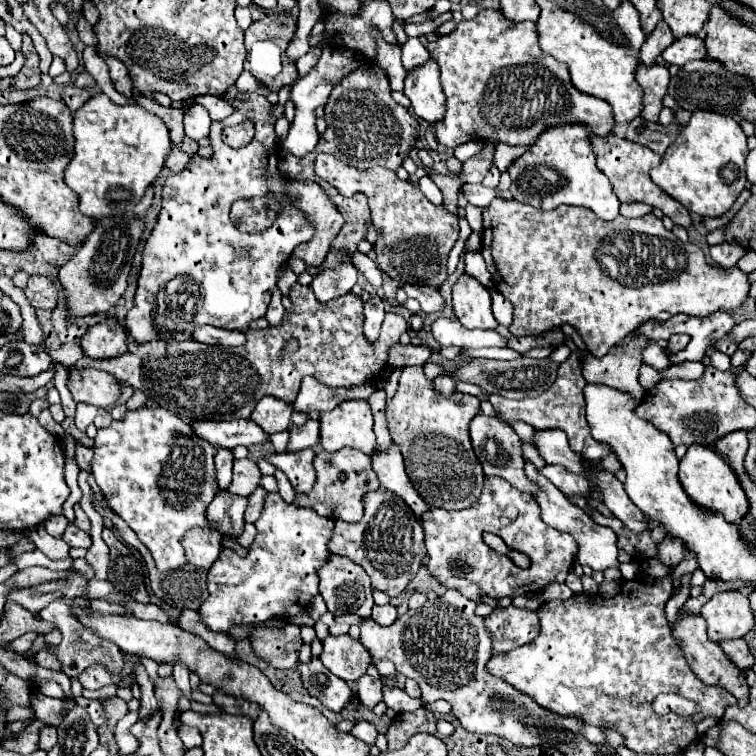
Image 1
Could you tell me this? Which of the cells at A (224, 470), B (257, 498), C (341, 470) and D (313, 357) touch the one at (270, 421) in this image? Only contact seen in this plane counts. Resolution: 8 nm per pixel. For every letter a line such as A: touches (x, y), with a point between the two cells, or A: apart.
A: apart
B: apart
C: apart
D: touches (271, 397)

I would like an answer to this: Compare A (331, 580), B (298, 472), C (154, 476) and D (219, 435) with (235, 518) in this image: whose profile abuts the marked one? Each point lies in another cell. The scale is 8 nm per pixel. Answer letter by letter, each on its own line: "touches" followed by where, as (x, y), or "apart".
A: apart
B: apart
C: touches (206, 512)
D: apart

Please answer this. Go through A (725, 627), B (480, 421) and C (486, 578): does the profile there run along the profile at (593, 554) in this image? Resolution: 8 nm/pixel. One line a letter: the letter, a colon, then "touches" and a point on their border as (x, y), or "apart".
A: apart
B: touches (529, 479)
C: touches (554, 527)

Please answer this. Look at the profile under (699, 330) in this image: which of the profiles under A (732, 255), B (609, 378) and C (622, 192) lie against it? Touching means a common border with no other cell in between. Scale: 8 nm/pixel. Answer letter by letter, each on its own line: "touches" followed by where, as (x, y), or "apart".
A: apart
B: touches (644, 336)
C: apart

